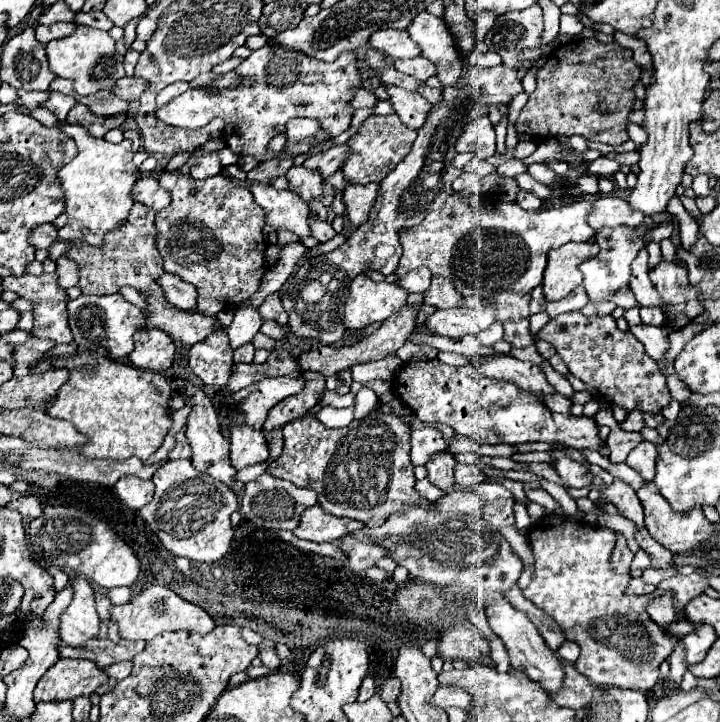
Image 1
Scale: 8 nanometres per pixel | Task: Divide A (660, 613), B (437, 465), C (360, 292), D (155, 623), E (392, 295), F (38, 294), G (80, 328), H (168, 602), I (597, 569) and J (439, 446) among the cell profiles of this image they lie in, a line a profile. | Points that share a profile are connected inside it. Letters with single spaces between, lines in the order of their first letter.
A
B
C E
D H
F
G
I
J

